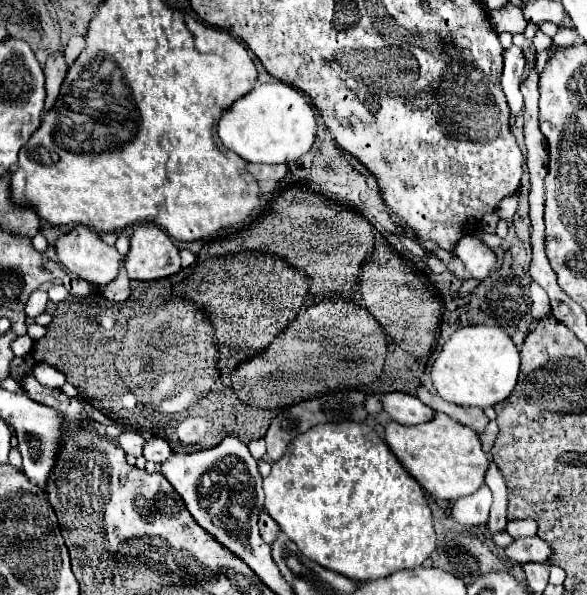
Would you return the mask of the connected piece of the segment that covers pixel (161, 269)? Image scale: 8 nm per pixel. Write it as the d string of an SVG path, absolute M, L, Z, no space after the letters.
M141 224L131 236L131 250L125 260L131 280L159 280L181 270L177 246L155 224Z

